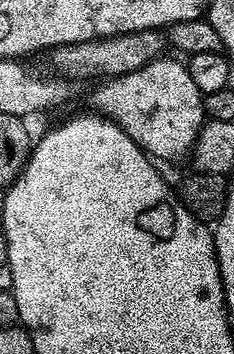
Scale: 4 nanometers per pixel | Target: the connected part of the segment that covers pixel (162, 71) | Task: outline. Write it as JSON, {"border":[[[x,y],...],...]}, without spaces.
{"border":[[[168,57],[156,58],[142,65],[137,71],[113,74],[105,79],[105,83],[92,95],[91,110],[95,114],[117,123],[149,156],[157,155],[160,159],[180,159],[183,155],[185,158],[192,151],[200,128],[206,122],[206,115],[204,115],[206,99],[197,85],[194,85],[188,68],[183,62],[179,63],[178,60]]]}

